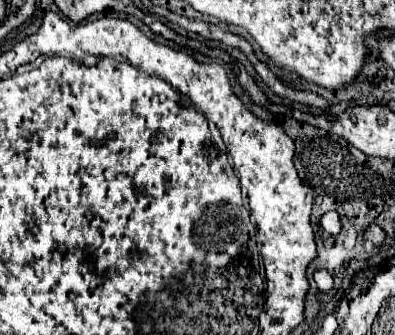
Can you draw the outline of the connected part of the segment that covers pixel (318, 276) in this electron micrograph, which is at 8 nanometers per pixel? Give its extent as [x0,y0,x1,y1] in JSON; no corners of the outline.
[314,270,334,294]

